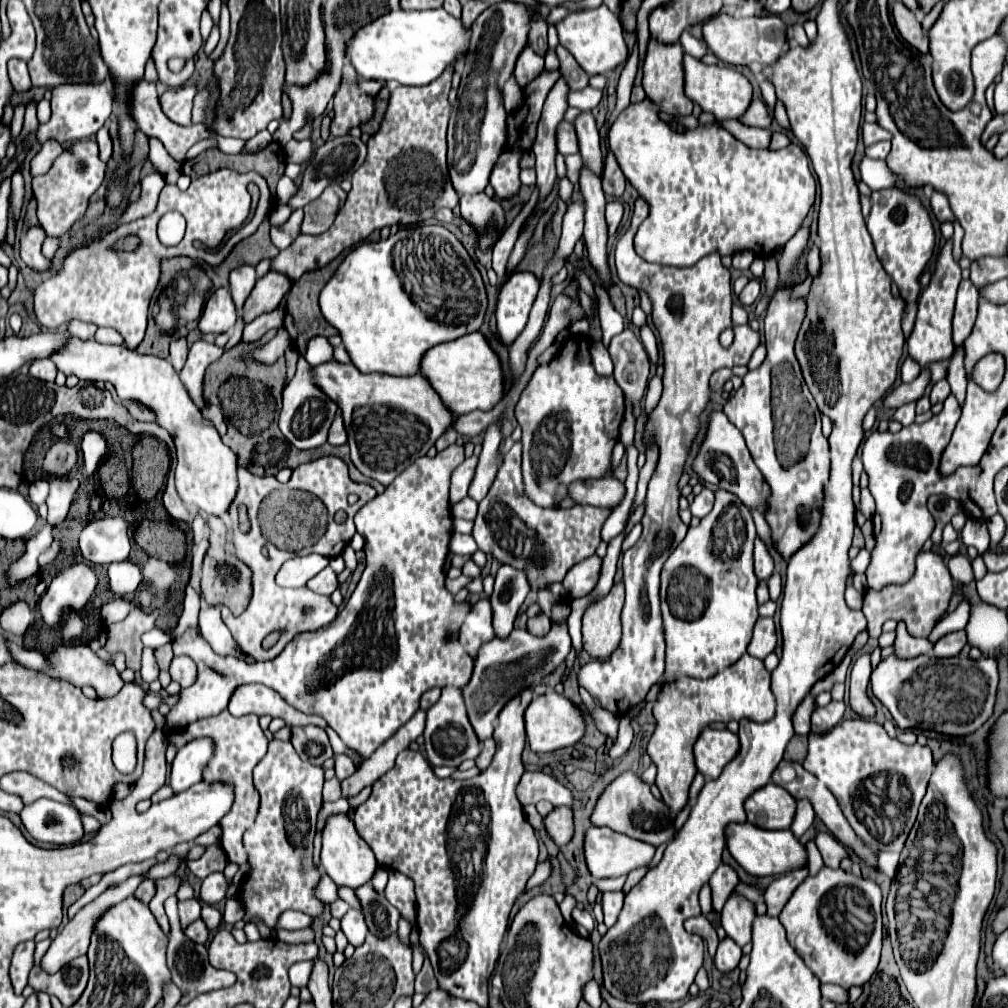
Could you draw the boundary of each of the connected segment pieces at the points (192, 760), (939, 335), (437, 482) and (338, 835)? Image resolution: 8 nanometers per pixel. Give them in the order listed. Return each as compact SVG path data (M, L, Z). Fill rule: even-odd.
M195 739L177 751L171 767L169 785L173 793L181 793L201 781L201 771L213 755L211 739Z
M941 249L937 265L935 265L935 273L931 275L931 283L921 291L917 321L907 341L909 355L921 367L927 367L933 361L947 359L955 351L955 345L951 341L951 319L953 319L953 307L955 307L955 295L957 295L959 281L961 281L961 267L953 261L951 249Z
M449 445L447 449L439 451L435 457L427 457L427 455L425 455L425 457L419 457L419 459L415 459L415 461L411 463L411 467L407 467L403 473L399 473L399 477L395 477L395 481L393 481L391 485L387 485L385 491L383 491L381 495L377 495L375 499L371 499L371 503L365 503L365 505L357 511L357 515L355 515L355 527L357 527L357 533L363 535L363 539L365 539L365 547L363 547L363 549L365 549L365 561L367 561L367 565L365 565L363 577L361 577L361 581L357 583L353 595L349 597L347 605L339 611L339 617L335 617L335 621L331 621L331 625L327 625L327 627L323 627L323 629L317 629L317 631L311 631L311 633L299 633L299 635L295 635L295 637L287 643L287 647L283 649L283 653L279 653L279 657L275 657L275 659L271 659L271 661L265 661L265 663L255 663L255 665L247 665L247 663L245 663L243 659L239 659L239 657L231 657L231 655L223 657L223 655L217 655L217 653L207 645L207 641L203 639L203 635L199 633L199 627L189 627L179 639L175 639L175 641L173 641L173 653L175 653L175 655L187 655L187 657L191 657L191 659L197 663L197 669L199 669L197 683L191 685L191 687L187 687L187 701L191 701L191 709L201 709L201 717L219 715L221 711L227 709L229 697L231 697L231 693L233 693L235 687L239 687L239 685L243 685L243 683L263 683L263 685L271 687L273 691L277 691L277 693L279 693L289 705L293 705L295 709L299 709L299 711L303 711L303 713L307 713L307 715L321 715L321 717L327 717L329 726L335 729L335 733L341 737L341 741L343 741L351 751L355 751L355 753L361 757L361 761L365 761L365 759L369 759L369 757L373 755L373 751L375 751L381 743L385 743L401 725L405 725L405 723L415 715L415 711L419 709L419 699L421 699L421 695L423 695L427 689L431 689L431 687L445 687L445 685L449 685L449 683L455 685L455 687L465 687L465 685L469 683L469 679L471 679L473 659L471 659L471 655L463 649L463 645L461 645L461 641L459 641L459 629L461 629L461 625L463 625L467 613L471 611L471 603L467 603L467 601L457 603L457 601L455 601L455 597L453 597L453 595L447 591L447 587L445 587L445 573L443 573L445 557L447 557L447 553L449 553L449 539L451 539L451 533L453 533L453 519L449 517L449 515L451 515L451 505L449 505L449 477L451 477L451 473L453 473L453 469L455 469L457 465L463 463L463 459L465 459L465 455L463 455L463 447L461 447L461 445ZM345 641L349 641L349 649L347 649L347 653L341 655L341 659L343 659L343 669L341 669L339 675L331 677L331 675L327 675L325 665L329 665L329 663L335 659L335 657L331 655L333 649L339 647L339 645L343 645Z
M337 813L337 815L327 817L325 829L323 829L321 867L337 885L347 885L351 889L357 889L371 881L377 869L377 861L375 861L375 855L371 853L371 847L359 837L349 813Z

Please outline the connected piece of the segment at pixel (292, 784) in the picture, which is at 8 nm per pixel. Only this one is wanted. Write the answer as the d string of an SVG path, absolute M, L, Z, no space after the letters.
M279 739L269 743L267 755L253 769L253 783L261 795L261 807L255 825L243 837L251 863L251 871L239 889L247 907L245 921L259 917L269 927L275 927L279 915L287 909L303 911L311 917L321 915L323 903L313 895L313 887L321 875L313 865L313 837L321 809L323 781L323 767L303 761L289 741Z

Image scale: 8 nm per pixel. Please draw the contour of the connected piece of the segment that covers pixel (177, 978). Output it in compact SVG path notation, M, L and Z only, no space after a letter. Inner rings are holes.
M169 897L165 901L165 911L167 911L169 923L171 923L171 935L169 935L169 947L167 947L167 967L171 971L171 981L181 989L182 997L178 1004L186 1005L191 999L195 999L201 993L233 985L235 983L235 975L229 973L229 971L217 971L215 967L211 967L209 959L207 959L207 947L199 945L199 943L193 943L181 931L179 917L177 917L177 897Z

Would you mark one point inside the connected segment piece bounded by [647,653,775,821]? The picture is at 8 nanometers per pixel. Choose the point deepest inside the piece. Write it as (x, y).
(684, 708)

